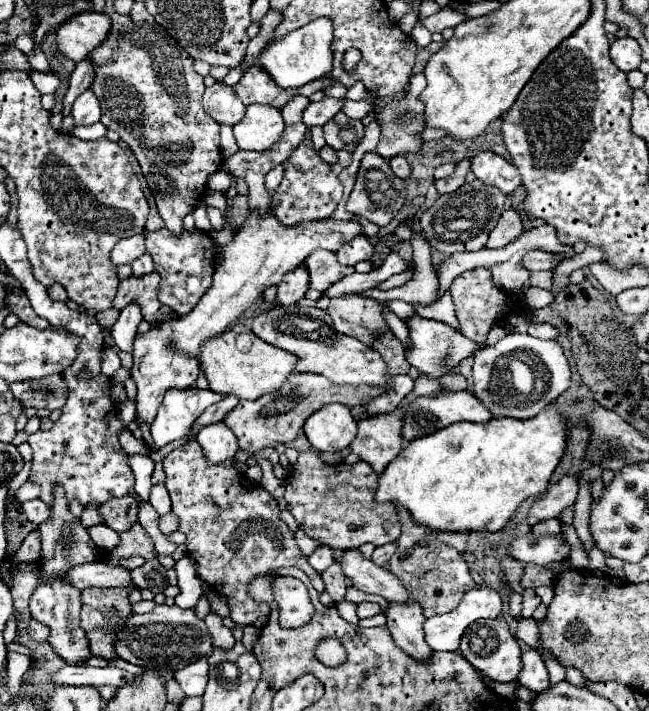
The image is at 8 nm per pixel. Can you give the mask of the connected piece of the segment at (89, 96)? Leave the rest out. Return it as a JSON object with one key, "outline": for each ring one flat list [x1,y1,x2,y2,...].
{"outline":[[86,89,80,97,76,97,72,105,74,125,92,125,100,121,100,105,92,89]]}

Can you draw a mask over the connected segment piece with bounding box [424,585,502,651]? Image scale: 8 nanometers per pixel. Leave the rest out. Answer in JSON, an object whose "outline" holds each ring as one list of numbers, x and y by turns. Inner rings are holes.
{"outline":[[482,585,464,593,460,605,448,613,432,615,424,621,426,643,434,651,458,651,460,637,476,619,494,619,502,611,500,595]]}

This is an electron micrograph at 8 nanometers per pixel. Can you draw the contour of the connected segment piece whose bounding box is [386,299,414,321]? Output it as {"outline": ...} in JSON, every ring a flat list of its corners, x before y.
{"outline":[[386,301,386,305,404,321,408,315,414,315,414,309,412,309,412,305,410,303,406,303,406,301]]}

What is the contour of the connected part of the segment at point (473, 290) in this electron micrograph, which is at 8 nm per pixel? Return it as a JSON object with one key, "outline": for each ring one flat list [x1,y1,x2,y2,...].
{"outline":[[472,269,472,271,464,271,462,275,458,275,450,287,450,295,454,301,454,309,456,309,456,319,460,323,458,327,460,333,476,341,480,347,488,345,486,337,490,329,498,323,504,323,516,311,514,299,492,283,492,273,488,269]]}

